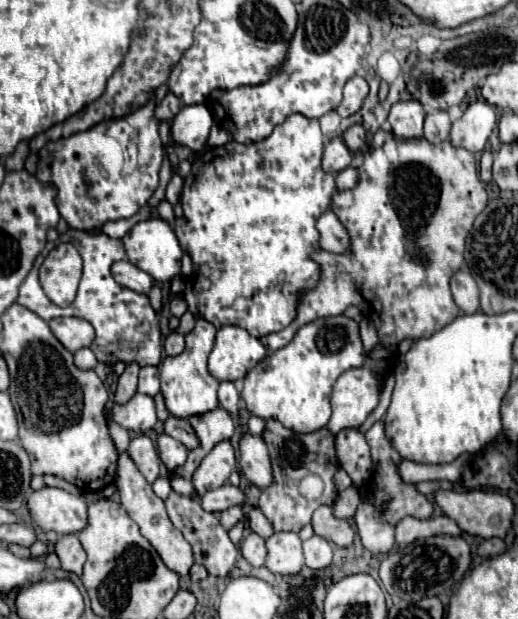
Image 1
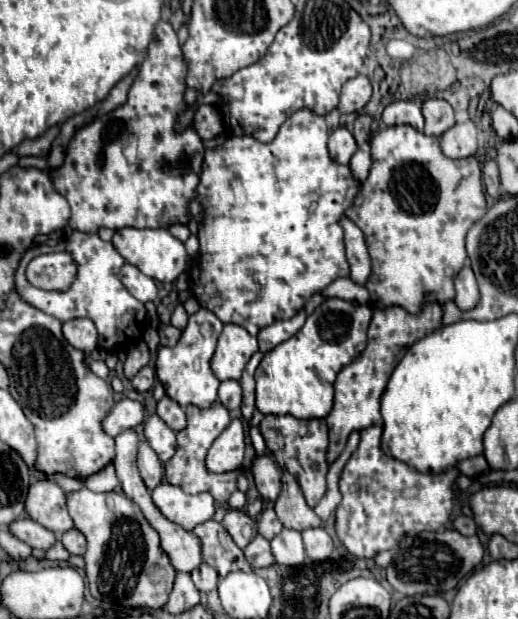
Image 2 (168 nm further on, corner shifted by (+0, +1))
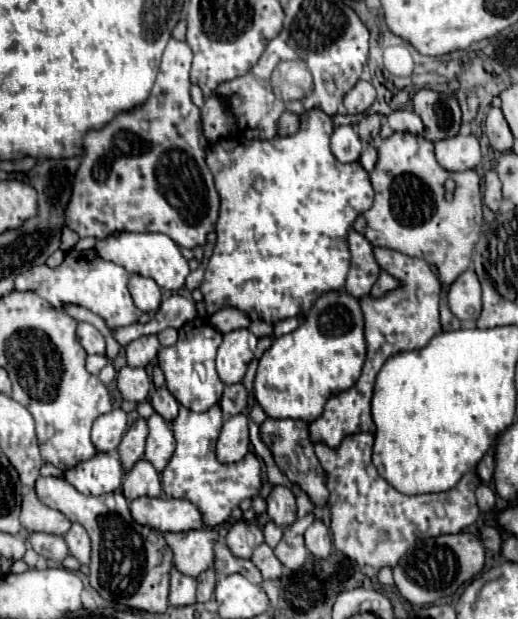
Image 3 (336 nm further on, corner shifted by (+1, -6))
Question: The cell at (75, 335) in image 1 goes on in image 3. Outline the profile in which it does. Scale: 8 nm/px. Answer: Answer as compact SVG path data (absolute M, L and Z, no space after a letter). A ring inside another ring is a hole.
M79 323L77 325L77 339L79 343L83 345L83 349L91 355L91 353L97 353L97 355L105 355L105 337L89 323Z

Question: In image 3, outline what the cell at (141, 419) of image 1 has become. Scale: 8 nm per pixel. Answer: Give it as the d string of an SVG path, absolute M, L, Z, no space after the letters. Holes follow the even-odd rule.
M113 409L111 413L97 417L91 431L91 441L97 451L115 453L125 429L127 429L127 413L123 409Z

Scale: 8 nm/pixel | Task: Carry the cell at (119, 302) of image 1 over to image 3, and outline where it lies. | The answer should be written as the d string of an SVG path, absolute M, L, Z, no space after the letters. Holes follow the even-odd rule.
M93 249L89 251L69 251L65 255L65 261L59 269L49 269L47 265L29 269L27 273L21 273L15 279L15 289L25 287L25 291L33 291L45 301L49 301L55 309L61 309L63 305L81 305L99 317L105 319L109 327L125 327L131 323L137 323L141 317L141 311L135 307L131 293L127 289L129 273L111 261L99 261L97 253Z

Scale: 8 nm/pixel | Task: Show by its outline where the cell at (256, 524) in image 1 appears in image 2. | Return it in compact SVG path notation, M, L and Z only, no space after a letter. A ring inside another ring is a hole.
M274 508L262 510L262 514L258 516L258 532L260 532L266 540L272 540L282 528L284 528L284 526L282 526L282 522L276 518Z

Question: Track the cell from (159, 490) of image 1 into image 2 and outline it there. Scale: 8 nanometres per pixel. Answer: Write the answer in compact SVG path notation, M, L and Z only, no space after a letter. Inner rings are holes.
M162 482L160 486L156 486L156 490L152 490L152 500L168 520L180 524L186 530L210 520L216 512L216 502L212 494L202 492L190 496L168 482Z

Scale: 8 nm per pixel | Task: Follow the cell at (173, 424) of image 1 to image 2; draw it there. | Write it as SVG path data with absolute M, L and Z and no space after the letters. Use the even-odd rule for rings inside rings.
M164 396L158 402L158 416L164 420L164 424L168 428L172 428L174 432L180 432L186 428L186 414L184 408L180 408L176 402L172 402L168 396Z

